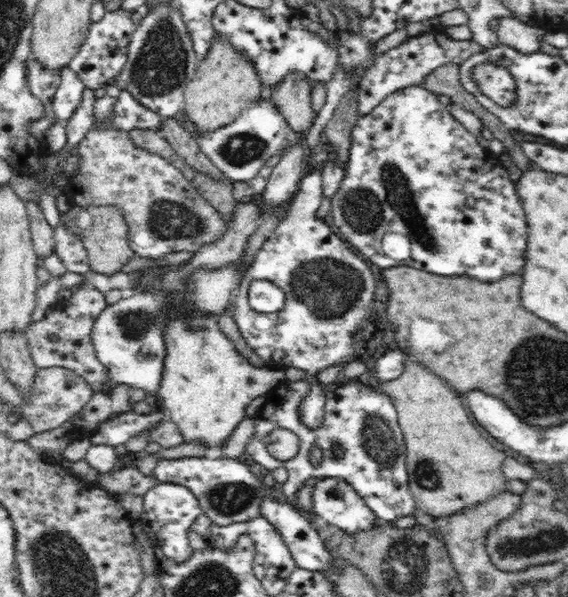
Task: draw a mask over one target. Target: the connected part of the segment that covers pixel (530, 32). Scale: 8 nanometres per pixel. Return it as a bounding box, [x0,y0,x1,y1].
[496,17,546,55]

